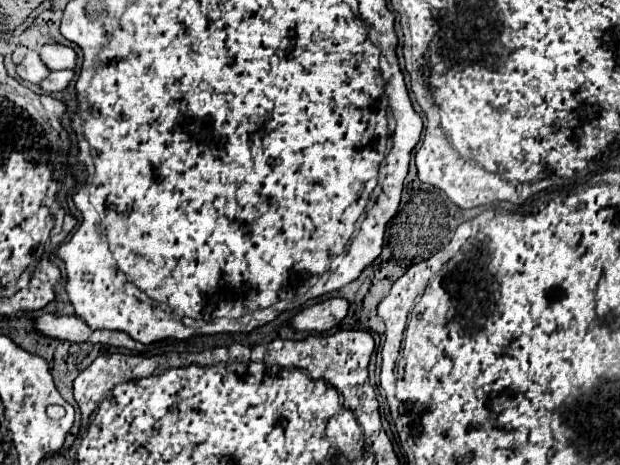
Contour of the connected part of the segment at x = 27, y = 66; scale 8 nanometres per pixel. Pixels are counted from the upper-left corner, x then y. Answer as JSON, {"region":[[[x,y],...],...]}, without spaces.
{"region":[[[29,51],[23,57],[23,61],[17,65],[17,77],[21,77],[23,81],[29,81],[29,83],[39,83],[39,79],[45,79],[47,73],[49,73],[47,67],[39,59],[39,55],[35,55],[35,51]]]}

